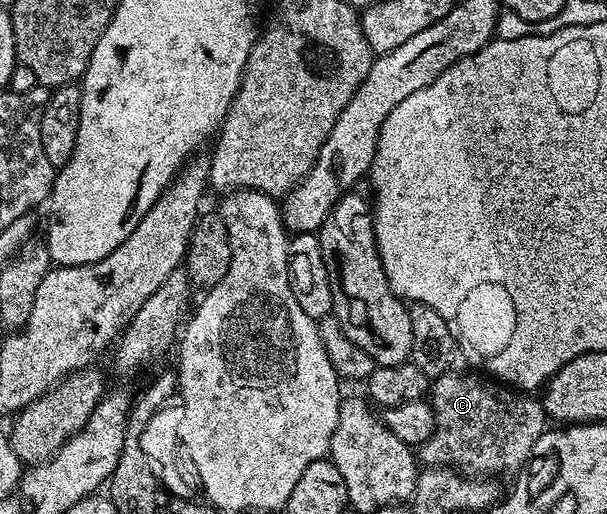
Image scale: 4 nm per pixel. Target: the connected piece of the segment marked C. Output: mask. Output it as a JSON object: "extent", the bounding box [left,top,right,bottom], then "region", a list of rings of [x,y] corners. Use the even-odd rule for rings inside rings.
{"extent":[418,371,549,477],"region":[[[450,371],[448,375],[434,376],[429,387],[429,402],[435,414],[435,428],[418,448],[418,458],[427,467],[449,467],[468,477],[510,476],[527,462],[533,445],[537,445],[548,426],[549,416],[534,394],[506,386],[491,377],[467,374]]]}

